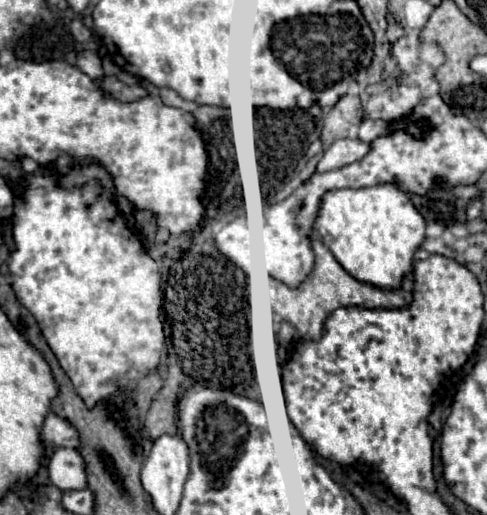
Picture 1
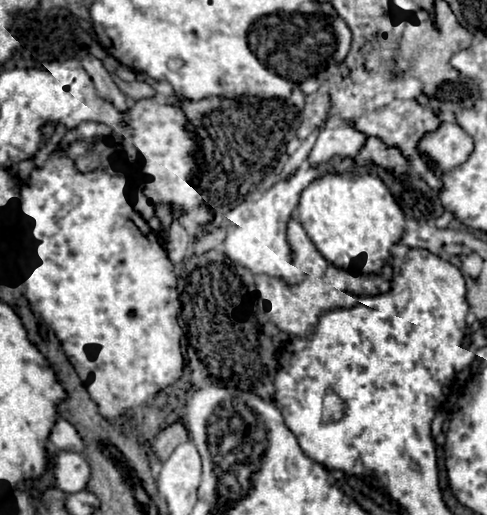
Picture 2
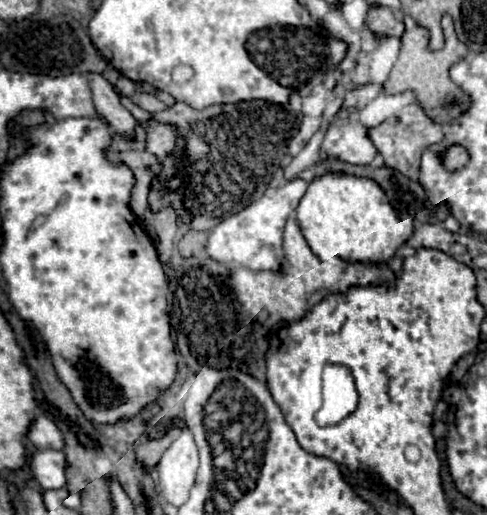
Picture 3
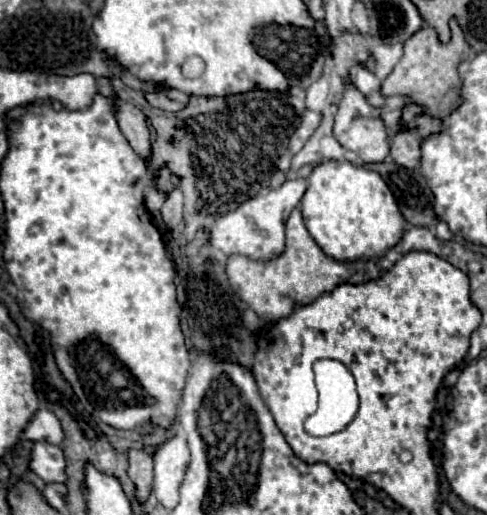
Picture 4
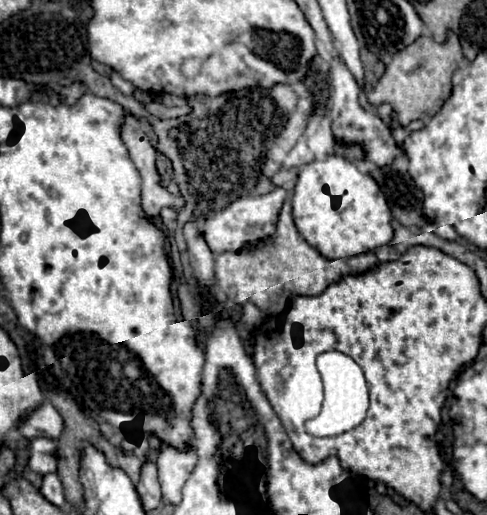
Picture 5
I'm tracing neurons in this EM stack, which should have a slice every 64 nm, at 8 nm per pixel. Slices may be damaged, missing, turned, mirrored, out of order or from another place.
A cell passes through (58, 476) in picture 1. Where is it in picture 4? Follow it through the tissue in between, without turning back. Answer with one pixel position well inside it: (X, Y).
(47, 461)

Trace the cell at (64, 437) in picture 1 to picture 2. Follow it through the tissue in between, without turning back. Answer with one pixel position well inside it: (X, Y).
(64, 435)

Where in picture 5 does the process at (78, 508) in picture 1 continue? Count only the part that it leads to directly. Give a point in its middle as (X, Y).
(51, 487)

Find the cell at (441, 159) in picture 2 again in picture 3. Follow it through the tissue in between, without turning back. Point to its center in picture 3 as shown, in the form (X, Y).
(457, 157)

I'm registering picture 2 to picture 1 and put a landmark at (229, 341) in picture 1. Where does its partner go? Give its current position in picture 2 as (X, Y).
(244, 346)

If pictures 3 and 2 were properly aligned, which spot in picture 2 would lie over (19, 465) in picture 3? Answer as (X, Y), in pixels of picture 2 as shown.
(32, 466)

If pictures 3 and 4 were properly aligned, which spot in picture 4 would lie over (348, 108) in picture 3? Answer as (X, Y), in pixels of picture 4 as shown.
(354, 104)

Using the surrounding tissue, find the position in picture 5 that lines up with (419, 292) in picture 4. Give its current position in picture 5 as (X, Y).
(425, 289)

